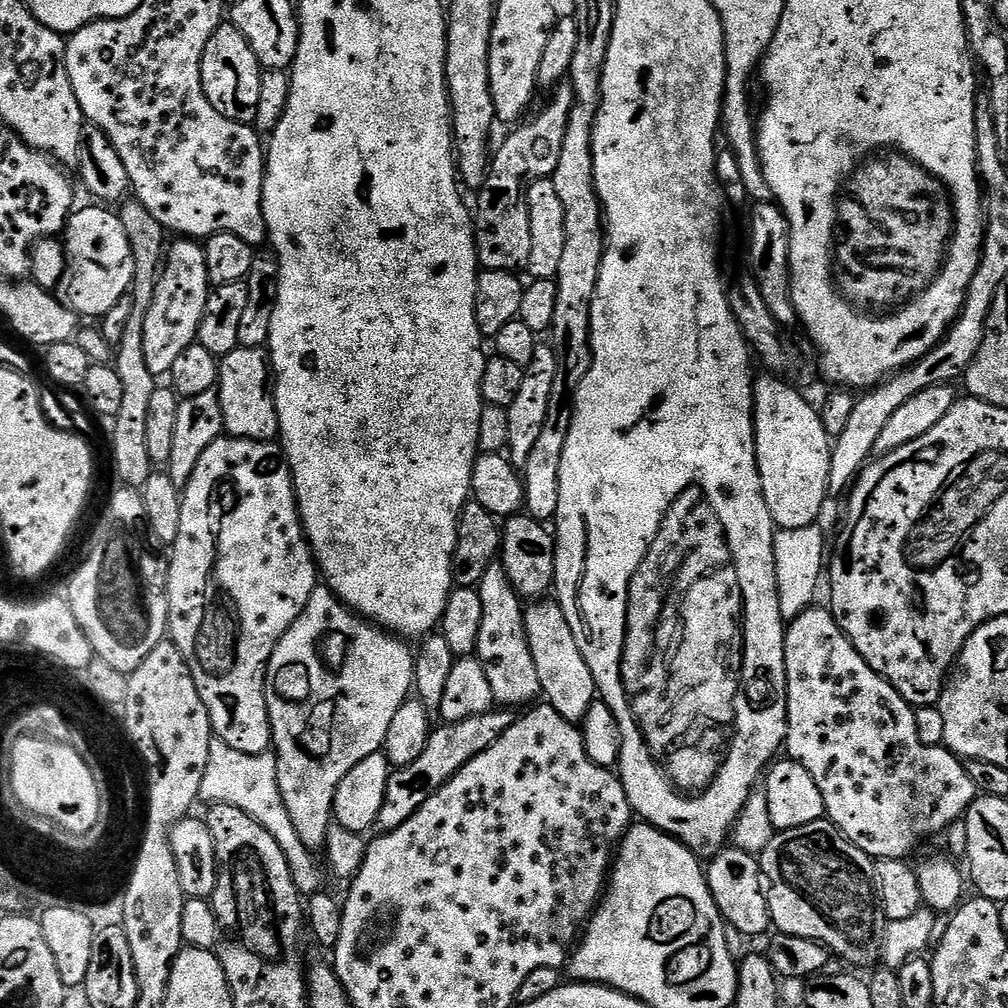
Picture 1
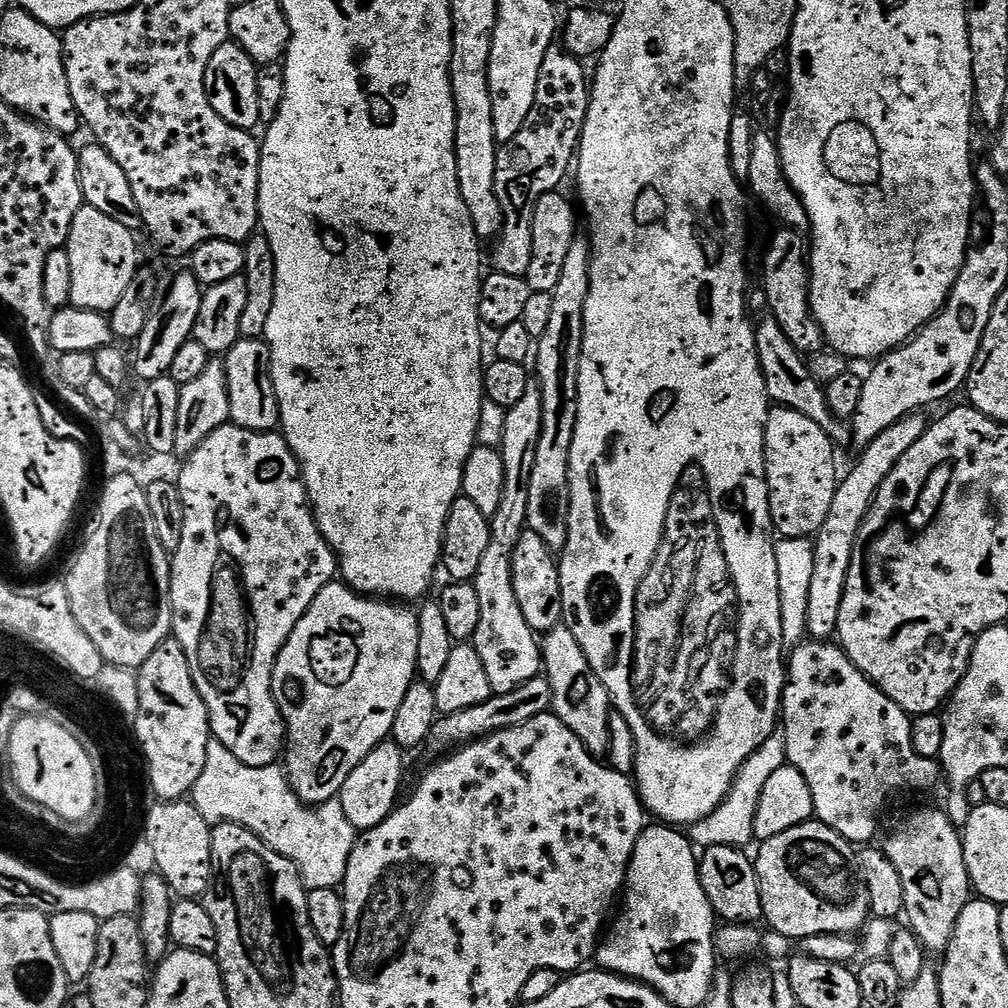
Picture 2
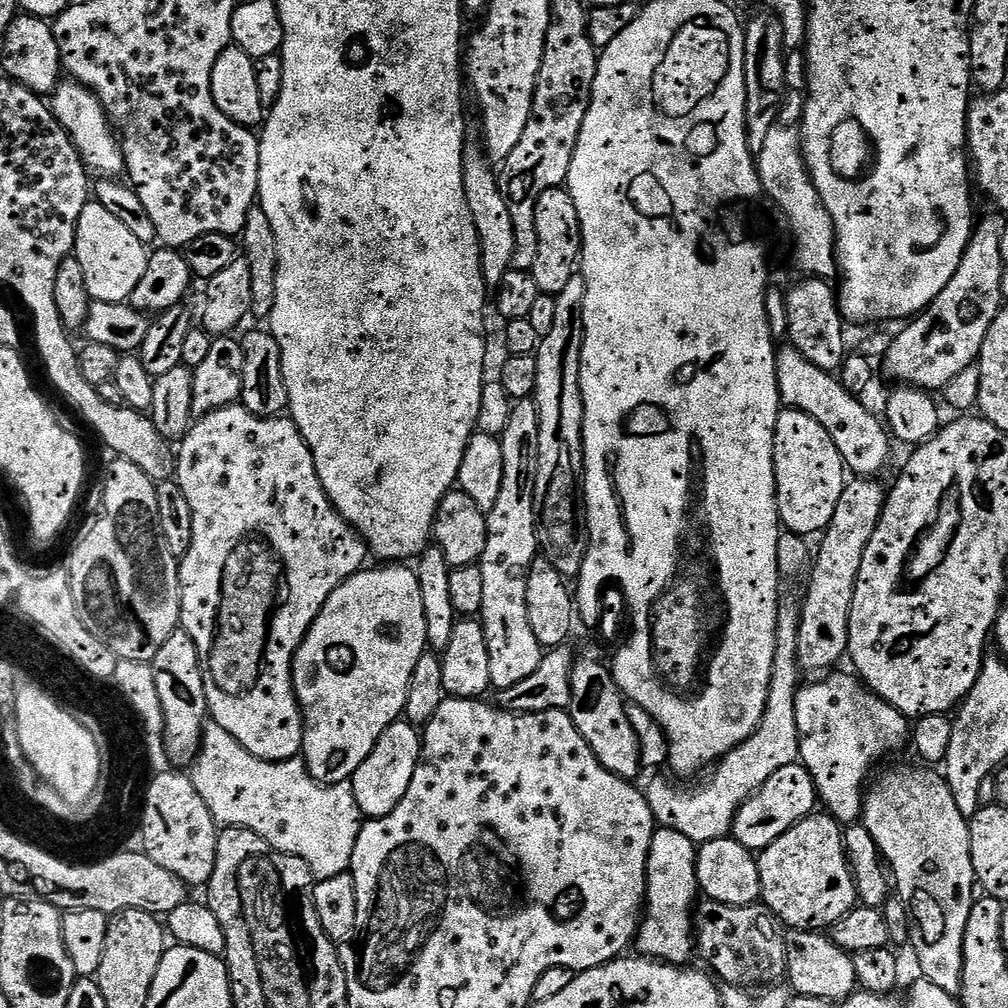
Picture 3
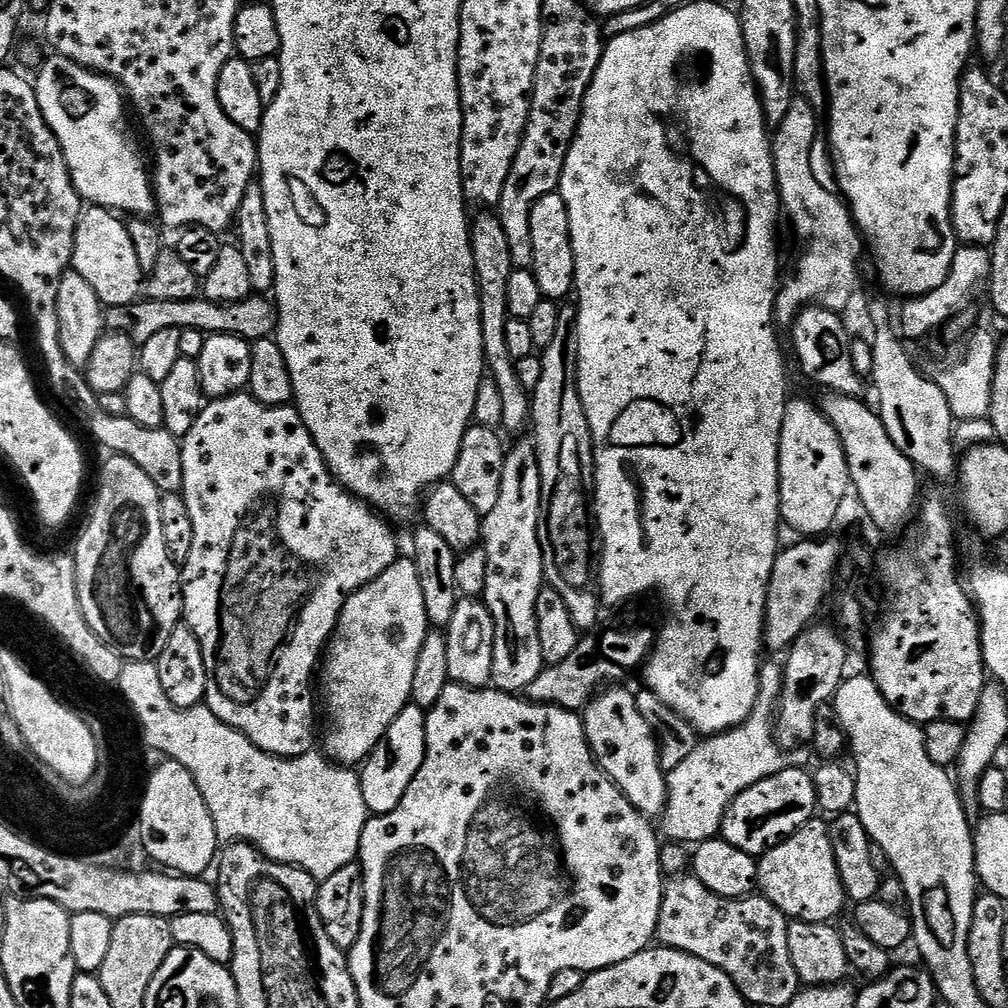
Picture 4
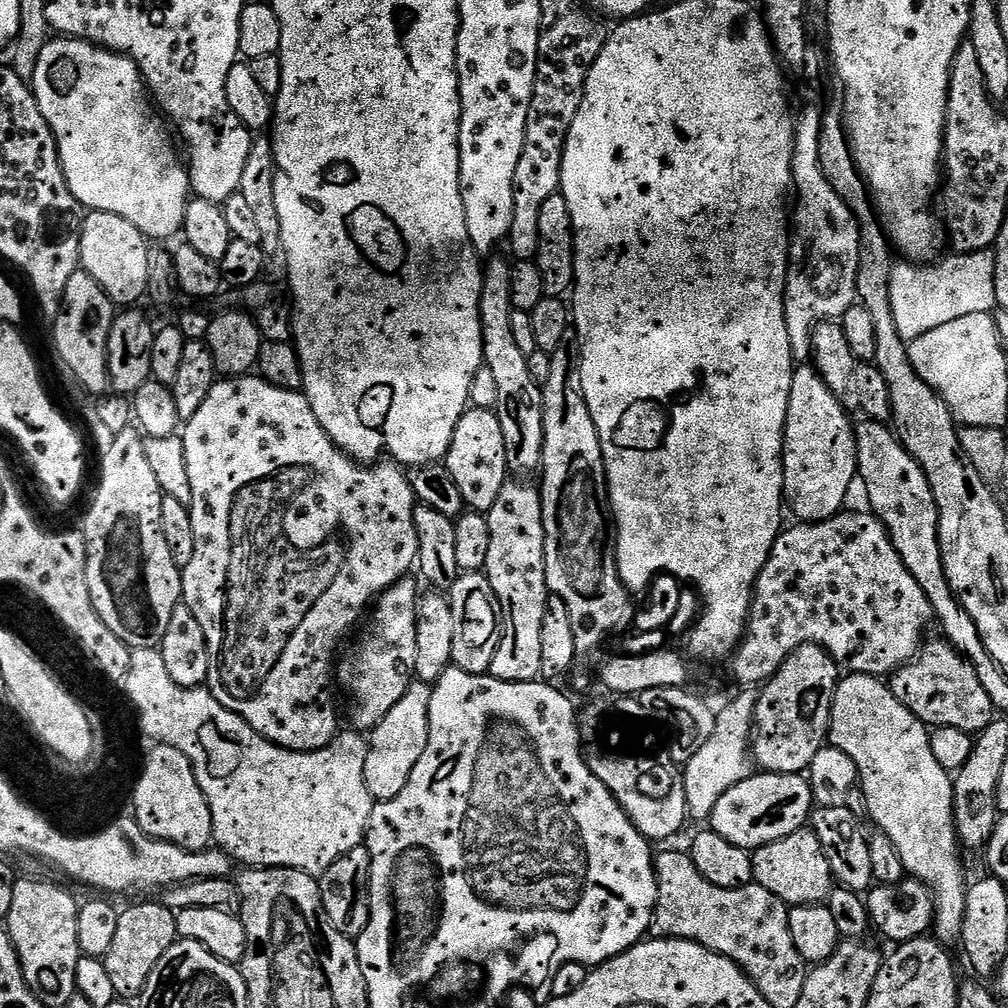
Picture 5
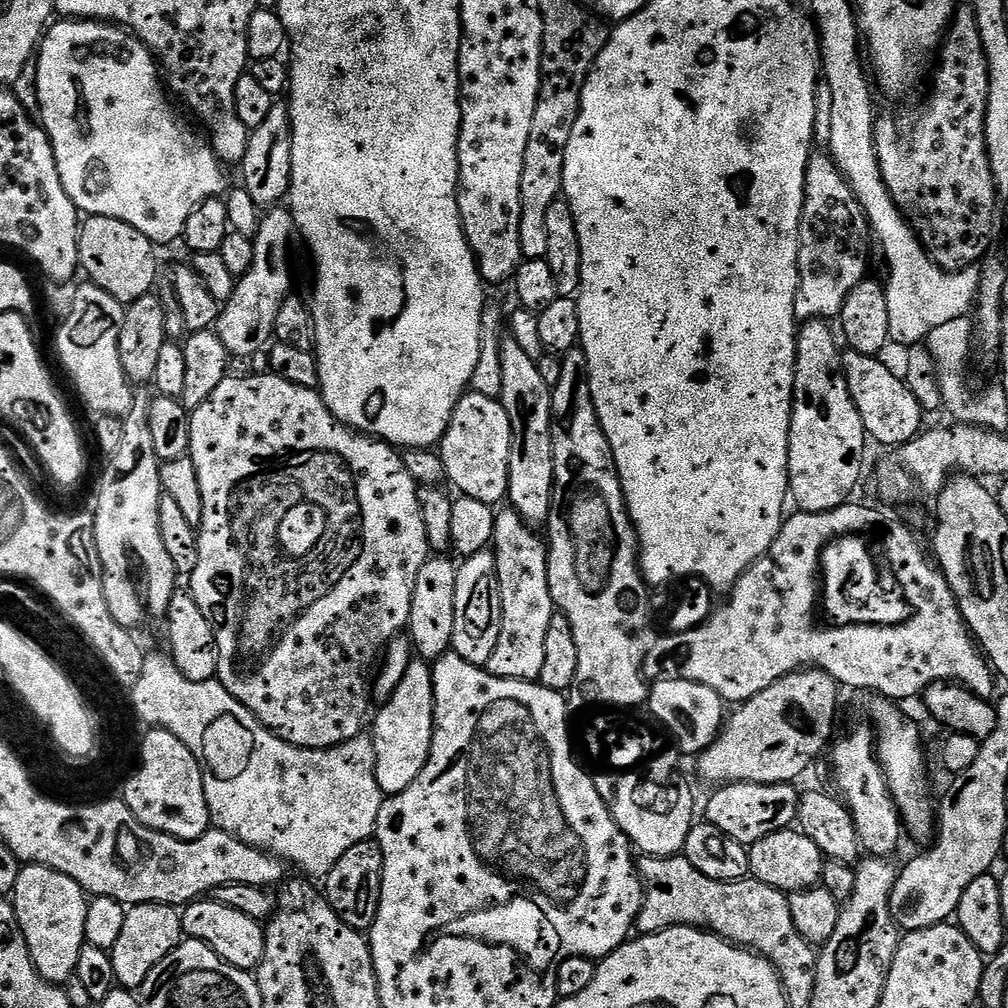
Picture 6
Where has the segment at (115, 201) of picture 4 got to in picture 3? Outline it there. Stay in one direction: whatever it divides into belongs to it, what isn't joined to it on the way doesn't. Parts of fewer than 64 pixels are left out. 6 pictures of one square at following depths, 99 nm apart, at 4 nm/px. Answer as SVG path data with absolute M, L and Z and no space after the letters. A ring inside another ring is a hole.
M71 78L65 79L57 84L56 91L51 93L50 107L56 121L66 129L68 137L80 151L80 159L83 160L85 168L100 178L116 178L124 172L124 155L119 139L112 125L108 123L108 116L100 104L100 99L89 88Z

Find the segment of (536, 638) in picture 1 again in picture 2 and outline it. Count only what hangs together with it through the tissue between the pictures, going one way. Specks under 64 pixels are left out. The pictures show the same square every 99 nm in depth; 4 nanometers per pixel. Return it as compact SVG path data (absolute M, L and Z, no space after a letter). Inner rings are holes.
M558 627L542 636L542 672L552 687L552 711L587 746L593 756L600 758L608 751L610 730L608 719L614 711L606 686L594 674L578 638L566 627Z

